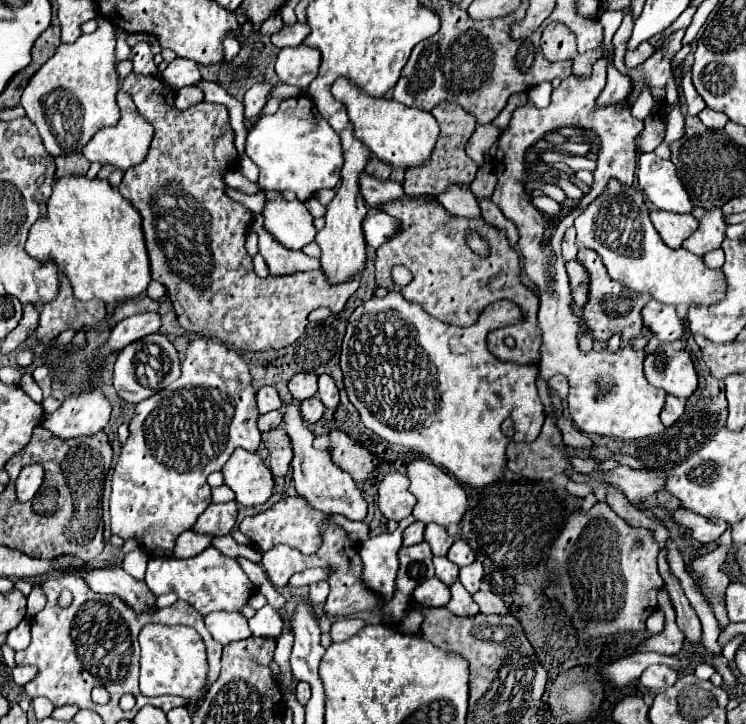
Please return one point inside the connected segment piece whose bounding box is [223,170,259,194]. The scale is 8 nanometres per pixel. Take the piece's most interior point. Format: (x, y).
(236, 179)

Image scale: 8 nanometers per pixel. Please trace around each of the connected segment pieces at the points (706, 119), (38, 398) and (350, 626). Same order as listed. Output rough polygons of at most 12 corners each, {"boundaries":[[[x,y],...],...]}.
{"boundaries":[[[711,108],[699,114],[707,128],[719,130],[729,122],[727,114]],[[31,374],[19,386],[37,403],[43,393]],[[337,620],[331,640],[343,642],[363,628],[363,620]]]}

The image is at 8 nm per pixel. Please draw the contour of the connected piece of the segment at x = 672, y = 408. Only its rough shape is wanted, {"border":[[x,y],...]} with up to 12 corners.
{"border":[[667,396],[661,422],[671,426],[683,412],[683,400]]}

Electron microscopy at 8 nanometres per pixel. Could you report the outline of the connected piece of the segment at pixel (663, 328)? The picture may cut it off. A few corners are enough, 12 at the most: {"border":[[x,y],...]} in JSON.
{"border":[[651,300],[643,322],[659,342],[685,334],[673,306]]}

